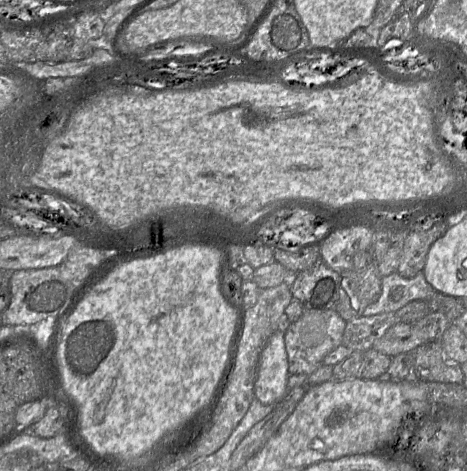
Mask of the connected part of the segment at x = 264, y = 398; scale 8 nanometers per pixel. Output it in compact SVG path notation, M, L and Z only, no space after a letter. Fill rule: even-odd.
M277 330L261 352L256 380L255 397L265 405L275 405L288 393L288 356L284 333Z

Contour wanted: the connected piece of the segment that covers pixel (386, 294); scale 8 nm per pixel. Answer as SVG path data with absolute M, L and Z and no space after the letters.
M423 271L413 278L404 278L398 272L394 272L382 277L381 296L375 303L366 307L362 316L395 313L411 301L428 301L435 292Z

